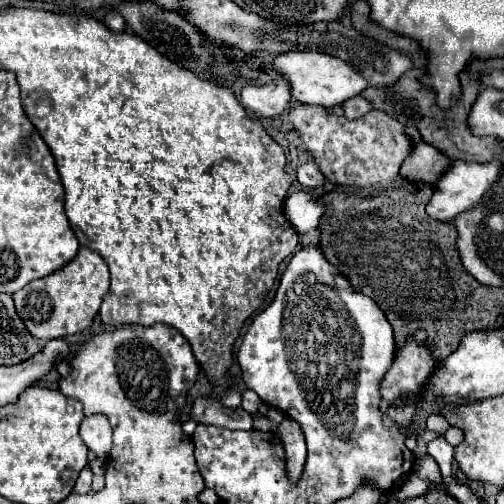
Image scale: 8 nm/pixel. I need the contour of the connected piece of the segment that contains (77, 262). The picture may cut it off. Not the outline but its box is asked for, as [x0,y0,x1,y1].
[13,248,109,338]

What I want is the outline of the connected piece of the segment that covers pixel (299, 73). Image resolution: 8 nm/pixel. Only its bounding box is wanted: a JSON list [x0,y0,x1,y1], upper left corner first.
[267,52,367,108]

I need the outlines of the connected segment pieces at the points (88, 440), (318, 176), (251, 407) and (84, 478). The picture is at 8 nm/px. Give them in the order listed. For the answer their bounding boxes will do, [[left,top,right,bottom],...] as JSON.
[[79,414,111,458],[297,162,327,188],[243,388,259,412],[75,466,93,494]]

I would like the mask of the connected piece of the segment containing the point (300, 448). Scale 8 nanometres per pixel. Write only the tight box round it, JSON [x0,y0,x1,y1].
[279,418,305,484]

